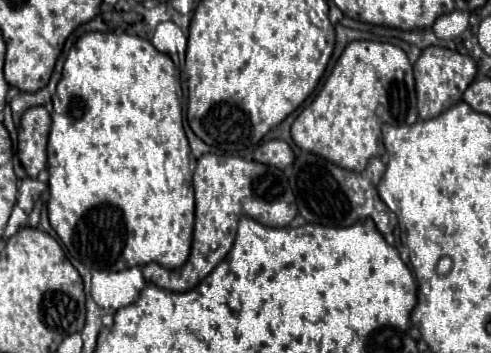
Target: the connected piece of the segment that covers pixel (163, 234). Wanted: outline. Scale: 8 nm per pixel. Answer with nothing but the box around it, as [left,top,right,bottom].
[47,32,194,270]

